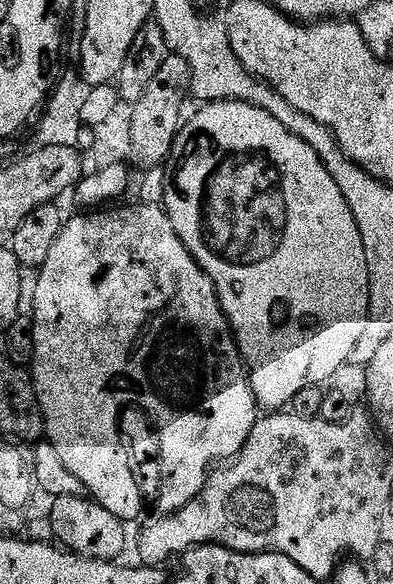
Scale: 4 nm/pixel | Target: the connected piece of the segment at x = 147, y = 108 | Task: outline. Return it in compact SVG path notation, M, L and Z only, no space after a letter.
M169 54L167 59L162 61L162 66L158 68L158 73L154 76L154 81L142 93L142 97L137 103L131 104L132 120L128 123L128 147L132 150L132 159L141 169L159 168L172 153L172 146L176 140L176 134L180 132L184 115L184 102L190 99L191 71L187 61L175 54Z

